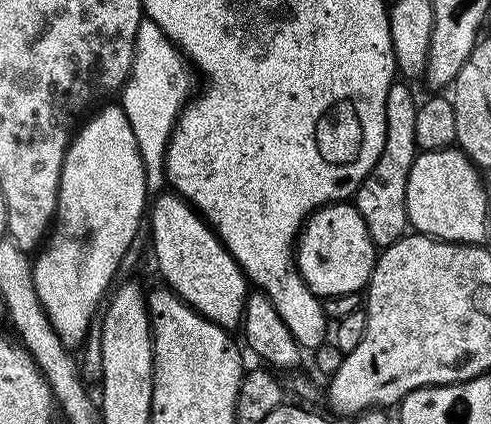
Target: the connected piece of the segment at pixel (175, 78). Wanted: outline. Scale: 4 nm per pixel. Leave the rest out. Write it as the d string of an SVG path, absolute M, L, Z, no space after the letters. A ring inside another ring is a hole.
M143 18L142 24L136 29L136 41L134 42L134 64L130 66L130 76L127 77L126 83L122 86L120 92L120 106L122 112L128 117L128 125L132 125L132 133L136 133L136 145L140 149L140 161L144 165L146 170L146 190L150 193L158 193L163 190L164 187L164 160L166 157L166 146L170 140L170 134L174 132L174 123L178 120L178 115L182 112L183 107L186 106L188 100L191 98L192 90L190 91L190 86L193 85L195 76L192 74L191 64L188 62L185 55L166 38L165 33L160 30L153 21L148 18Z

